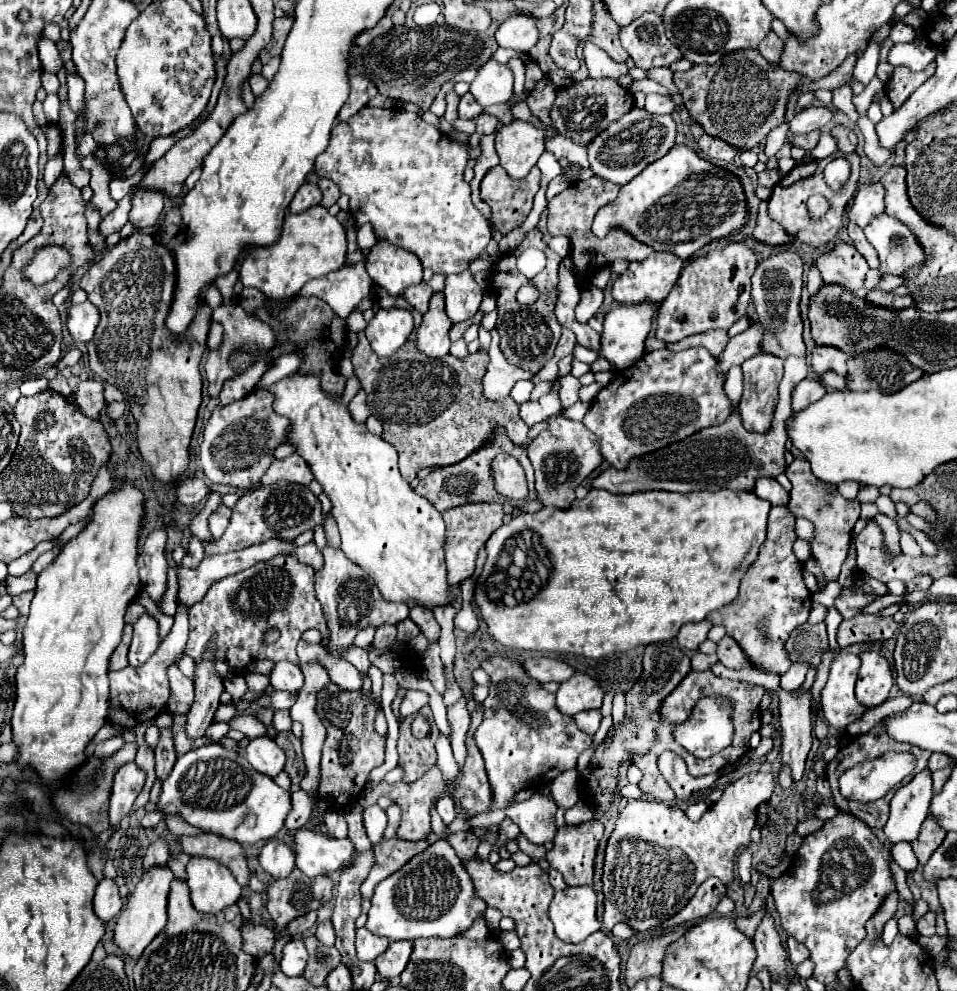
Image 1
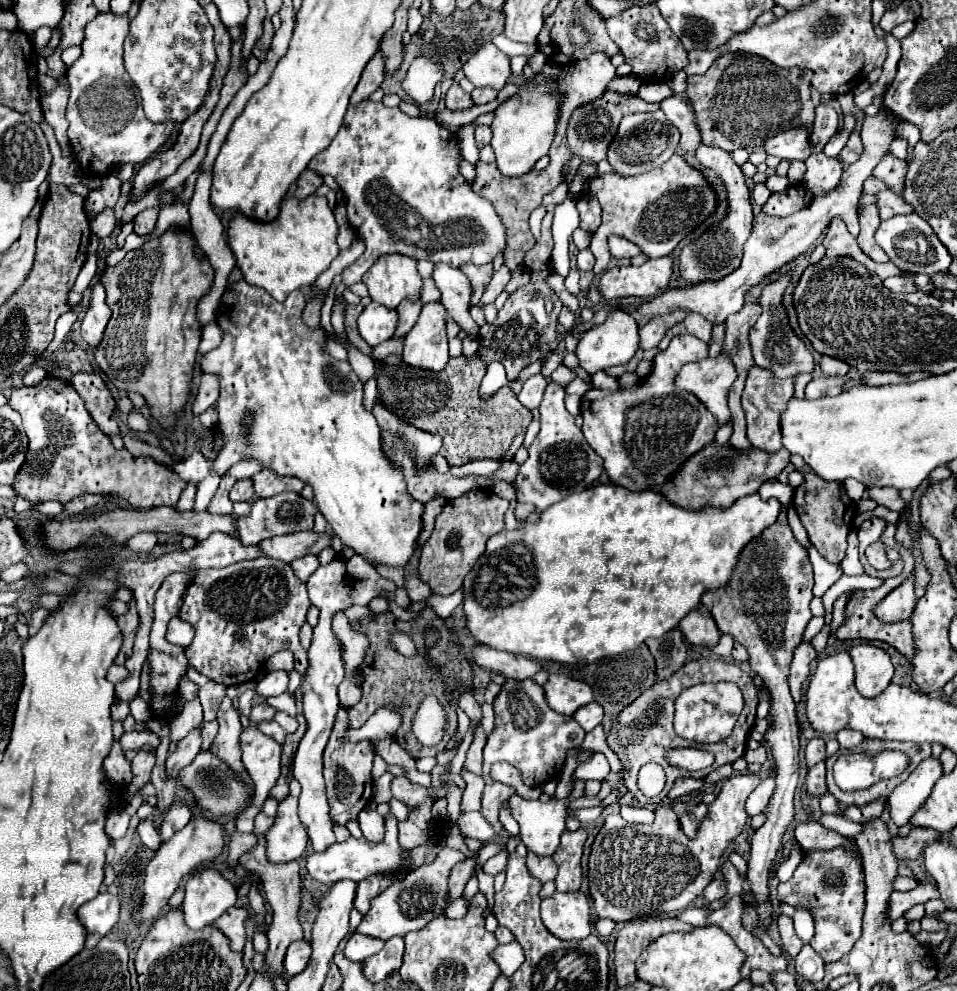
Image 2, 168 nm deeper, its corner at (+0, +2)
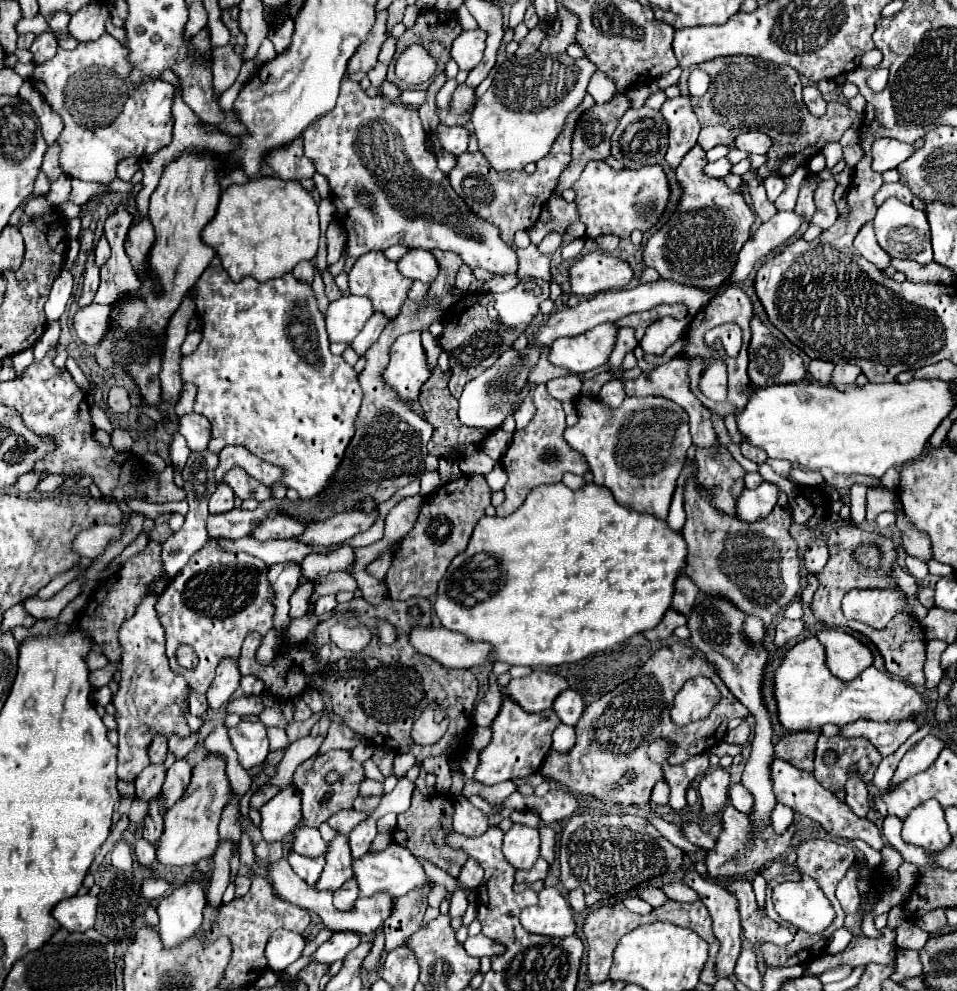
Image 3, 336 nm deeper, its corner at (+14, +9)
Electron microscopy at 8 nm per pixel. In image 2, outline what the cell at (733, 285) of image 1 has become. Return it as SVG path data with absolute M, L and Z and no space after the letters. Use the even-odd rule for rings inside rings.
M673 310L669 314L663 314L663 316L657 316L657 318L651 318L641 330L639 330L639 338L641 338L641 348L643 350L649 350L649 348L655 348L661 338L665 336L665 332L677 324L681 324L691 312L687 310Z

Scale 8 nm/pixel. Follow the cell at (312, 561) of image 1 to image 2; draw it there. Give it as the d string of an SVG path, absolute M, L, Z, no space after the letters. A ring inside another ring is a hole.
M303 556L303 558L291 562L291 568L295 570L295 576L301 578L301 580L307 580L311 576L311 572L317 570L317 566L319 566L317 556Z

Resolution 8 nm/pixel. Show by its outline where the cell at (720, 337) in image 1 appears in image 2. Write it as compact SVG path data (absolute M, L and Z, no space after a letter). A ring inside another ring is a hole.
M691 314L691 316L687 316L687 320L683 324L675 326L673 330L669 330L665 334L665 338L659 342L659 350L665 350L669 346L669 342L671 342L671 338L681 336L681 334L691 334L691 336L703 340L705 344L709 344L711 342L711 330L713 330L713 326L709 324L707 318L703 318L699 314Z

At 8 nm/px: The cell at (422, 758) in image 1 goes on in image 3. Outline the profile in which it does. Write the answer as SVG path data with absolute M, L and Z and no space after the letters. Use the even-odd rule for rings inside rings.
M385 599L381 605L369 605L361 601L349 601L341 605L341 611L353 609L361 617L369 617L375 621L389 621L397 629L397 639L393 645L383 645L377 637L361 651L361 653L349 653L341 651L335 645L331 647L331 657L327 661L319 661L319 649L323 647L323 641L329 641L329 627L333 621L323 621L315 627L313 643L291 643L283 641L277 649L275 659L269 665L263 665L257 661L257 649L263 641L263 637L257 637L257 633L249 633L245 637L241 657L239 657L239 671L241 675L255 675L265 683L265 693L269 691L277 699L291 699L299 697L305 689L325 691L331 697L333 711L343 717L345 725L351 727L355 733L367 737L371 743L379 747L393 749L395 753L409 753L411 751L411 727L427 709L429 703L439 703L439 707L445 709L445 713L457 721L457 747L447 747L449 757L461 757L469 751L469 735L473 725L473 709L477 701L477 679L469 669L447 669L441 663L417 653L409 645L409 631L415 623L431 623L431 603L421 599L411 601L395 601ZM411 607L419 607L421 613L413 617L409 613Z

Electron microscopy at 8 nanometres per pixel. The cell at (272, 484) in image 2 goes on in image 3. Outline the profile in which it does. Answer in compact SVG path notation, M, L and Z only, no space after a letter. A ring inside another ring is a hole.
M241 467L229 469L229 473L225 473L225 477L221 481L227 483L239 499L265 501L265 499L271 497L271 487L265 487L261 481L249 477Z

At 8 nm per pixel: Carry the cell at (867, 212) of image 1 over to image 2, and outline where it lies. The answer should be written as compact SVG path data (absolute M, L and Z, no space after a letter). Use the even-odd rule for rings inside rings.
M881 190L875 194L877 196L877 210L879 210L879 218L881 220L887 220L895 214L911 214L913 208L903 200L903 196L897 196L893 194L891 190Z

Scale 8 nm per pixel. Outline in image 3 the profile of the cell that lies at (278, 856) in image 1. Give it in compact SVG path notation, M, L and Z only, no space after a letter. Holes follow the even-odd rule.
M291 785L261 807L261 833L267 841L281 841L301 819L301 793Z

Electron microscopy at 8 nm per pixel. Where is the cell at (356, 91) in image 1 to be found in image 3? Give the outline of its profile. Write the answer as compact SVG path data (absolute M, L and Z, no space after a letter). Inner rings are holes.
M379 11L375 15L375 25L369 31L369 37L357 47L357 53L349 59L349 71L369 71L377 65L377 55L381 51L381 45L385 43L385 23L387 23L387 11Z

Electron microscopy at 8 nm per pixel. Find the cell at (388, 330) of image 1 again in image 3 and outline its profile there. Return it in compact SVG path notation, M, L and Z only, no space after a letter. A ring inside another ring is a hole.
M343 295L341 299L329 303L325 315L329 341L351 343L371 315L373 315L373 307L367 297Z

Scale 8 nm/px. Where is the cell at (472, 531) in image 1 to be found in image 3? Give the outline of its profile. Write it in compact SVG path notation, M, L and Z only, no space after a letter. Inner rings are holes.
M463 475L459 481L451 481L429 495L417 523L401 539L393 553L391 567L385 575L385 585L391 591L391 597L399 601L413 597L435 597L437 581L445 575L453 557L465 551L475 525L485 515L487 505L491 505L491 487L485 477Z

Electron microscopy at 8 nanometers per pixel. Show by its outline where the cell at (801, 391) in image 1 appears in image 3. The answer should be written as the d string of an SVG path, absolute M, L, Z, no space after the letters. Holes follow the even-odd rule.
M841 363L835 365L835 373L833 373L833 383L835 385L851 385L855 383L855 379L861 375L861 369L857 365L851 363Z

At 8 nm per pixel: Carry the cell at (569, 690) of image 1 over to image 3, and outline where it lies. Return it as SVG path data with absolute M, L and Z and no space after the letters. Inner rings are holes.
M534 669L531 674L511 679L501 691L526 712L551 709L557 695L567 689L567 681L556 673Z

